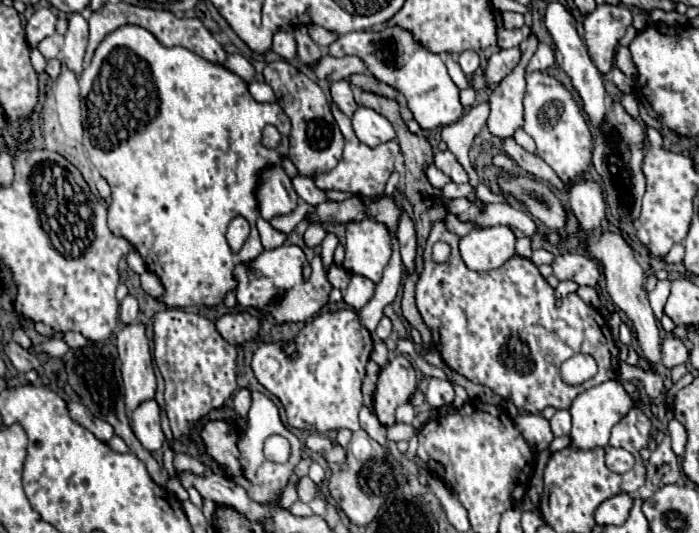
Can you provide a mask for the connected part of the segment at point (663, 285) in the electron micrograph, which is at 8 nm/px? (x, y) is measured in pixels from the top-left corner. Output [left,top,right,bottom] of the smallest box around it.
[648,280,670,320]

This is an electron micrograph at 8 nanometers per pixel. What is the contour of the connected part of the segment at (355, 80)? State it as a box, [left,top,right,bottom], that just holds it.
[350,74,412,122]

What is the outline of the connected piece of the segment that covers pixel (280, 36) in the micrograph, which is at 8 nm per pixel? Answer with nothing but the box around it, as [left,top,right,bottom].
[272,30,296,60]

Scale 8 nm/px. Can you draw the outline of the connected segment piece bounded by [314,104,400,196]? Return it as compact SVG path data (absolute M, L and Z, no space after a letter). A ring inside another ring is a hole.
M332 104L332 114L340 126L340 132L346 140L346 146L344 146L344 154L338 162L338 166L328 172L328 174L320 174L316 176L316 186L320 190L340 190L340 192L354 192L354 194L364 194L364 196L376 196L376 194L382 194L384 192L384 186L390 178L390 174L394 172L394 158L400 154L400 148L398 148L398 142L386 142L386 144L380 144L376 148L368 148L364 146L356 134L354 134L354 128L352 128L352 122L348 116L344 116L334 104Z

